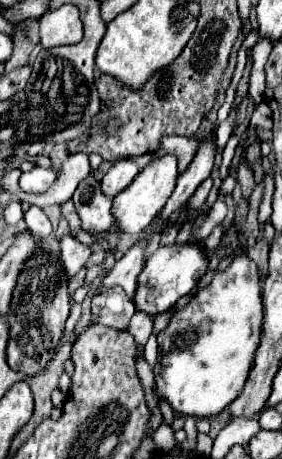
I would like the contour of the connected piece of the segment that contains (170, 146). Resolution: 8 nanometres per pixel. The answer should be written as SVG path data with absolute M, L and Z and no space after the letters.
M165 137L161 141L161 147L155 151L155 155L175 153L179 159L179 171L183 173L191 165L195 151L199 151L199 143L203 143L203 141L195 139L195 137L191 137L191 139L189 137Z

